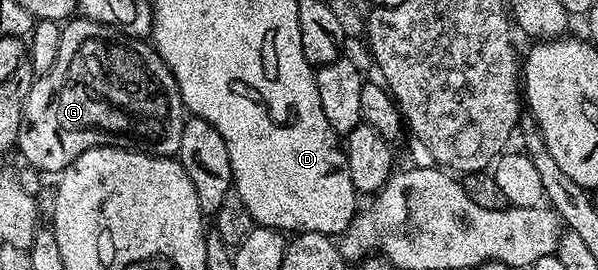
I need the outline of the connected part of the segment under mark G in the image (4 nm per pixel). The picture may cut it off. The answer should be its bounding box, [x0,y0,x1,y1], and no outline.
[16,16,188,172]

